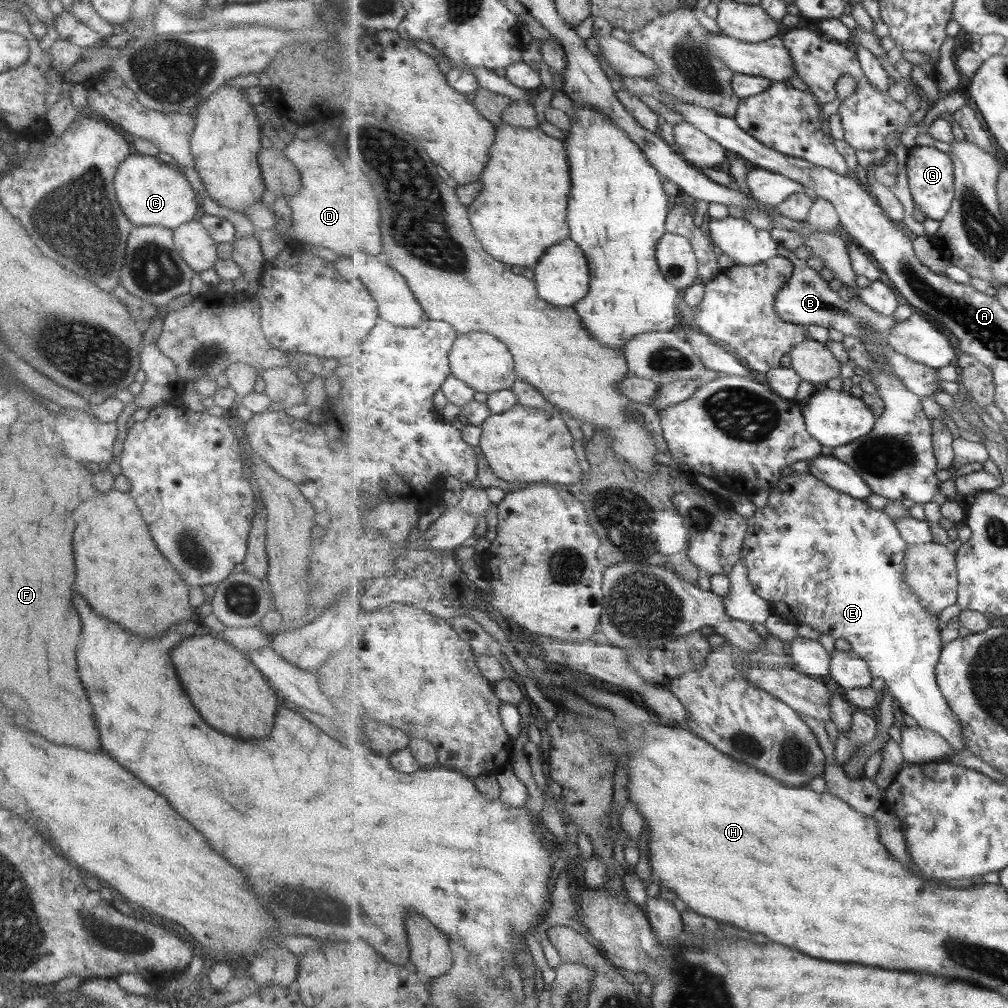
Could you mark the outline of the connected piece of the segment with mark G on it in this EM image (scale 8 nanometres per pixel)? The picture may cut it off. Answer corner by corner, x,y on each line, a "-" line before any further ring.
915,145
909,161
909,178
915,207
924,212
928,218
944,221
952,211
957,195
957,164
950,156
950,152
943,152
934,145

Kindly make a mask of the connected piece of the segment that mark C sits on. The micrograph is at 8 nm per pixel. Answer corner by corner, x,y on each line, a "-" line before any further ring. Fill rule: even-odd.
130,153
116,172
114,187
118,202
133,225
156,225
174,230
198,214
196,193
185,173
174,163
166,164
157,156

